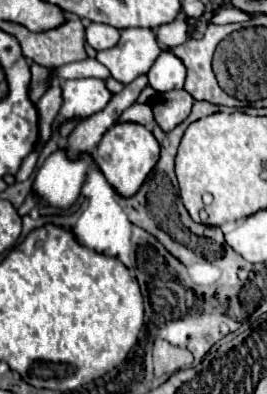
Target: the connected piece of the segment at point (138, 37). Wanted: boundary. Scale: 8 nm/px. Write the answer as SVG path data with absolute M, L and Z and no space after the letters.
M127 28L113 48L97 52L97 60L107 66L117 82L129 84L137 76L147 74L159 54L161 48L151 30Z

